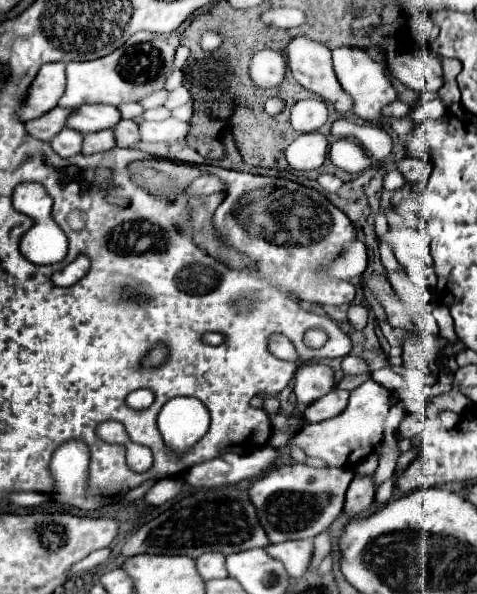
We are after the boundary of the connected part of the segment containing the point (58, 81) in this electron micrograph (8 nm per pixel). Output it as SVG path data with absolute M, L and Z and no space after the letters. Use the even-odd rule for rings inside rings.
M46 63L32 81L26 93L26 101L22 101L18 109L18 119L30 121L54 109L64 93L64 87L66 87L64 63Z

